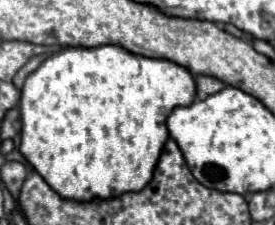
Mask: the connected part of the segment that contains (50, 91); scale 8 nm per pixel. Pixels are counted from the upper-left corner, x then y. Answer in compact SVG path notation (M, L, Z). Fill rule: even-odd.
M99 45L99 47L65 47L59 53L47 57L37 71L33 71L23 85L21 91L21 153L25 155L25 159L37 169L37 173L41 173L41 177L45 177L45 181L49 181L49 185L65 199L77 199L77 201L89 201L93 197L101 197L107 199L111 195L121 195L125 191L141 191L153 177L157 159L161 155L161 149L169 137L167 131L167 117L169 113L179 107L179 105L191 105L195 101L195 77L191 75L191 71L183 65L177 65L173 61L167 59L151 59L151 57L143 57L143 55L135 55L131 51L127 51L121 45Z

